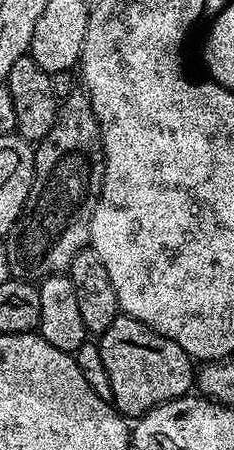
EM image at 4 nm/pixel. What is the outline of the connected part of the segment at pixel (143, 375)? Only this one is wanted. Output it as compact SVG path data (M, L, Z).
M119 313L112 325L105 329L97 340L100 357L104 361L104 369L108 369L108 381L112 385L112 403L122 412L123 416L141 417L153 407L159 407L173 399L181 399L191 394L196 383L196 363L176 341L156 333L148 325L136 321L131 315Z

